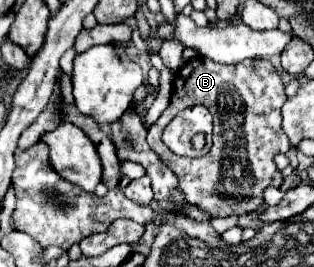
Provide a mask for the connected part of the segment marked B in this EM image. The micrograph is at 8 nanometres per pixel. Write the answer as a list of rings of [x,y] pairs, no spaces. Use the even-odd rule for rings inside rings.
[[[208,58],[186,62],[174,76],[174,88],[168,108],[148,128],[148,144],[160,160],[176,174],[180,192],[190,204],[200,206],[212,216],[242,216],[256,210],[266,186],[280,186],[282,174],[276,170],[274,156],[290,150],[284,136],[280,108],[286,100],[284,84],[270,60],[244,60],[240,64],[218,64]],[[202,104],[214,116],[214,142],[202,158],[176,156],[162,141],[162,133],[182,110]]]

